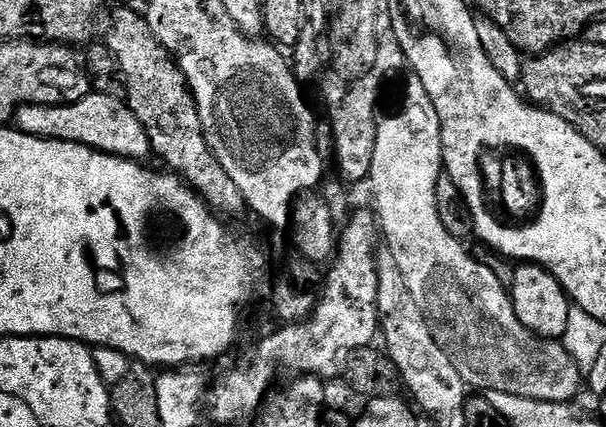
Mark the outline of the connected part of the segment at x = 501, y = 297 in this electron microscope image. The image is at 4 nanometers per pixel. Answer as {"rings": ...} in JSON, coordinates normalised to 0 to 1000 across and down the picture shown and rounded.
{"rings":[[[680,171],[670,176],[668,197],[662,204],[662,253],[650,269],[639,272],[637,279],[635,272],[624,276],[622,319],[619,321],[619,377],[612,377],[612,405],[607,415],[607,426],[611,431],[616,429],[616,466],[622,473],[619,513],[625,525],[627,548],[632,553],[634,576],[635,569],[642,576],[637,578],[639,593],[649,604],[652,621],[658,621],[658,639],[665,639],[665,658],[672,658],[672,677],[678,677],[678,696],[685,696],[685,714],[691,714],[691,733],[698,733],[703,761],[711,770],[711,789],[718,789],[724,817],[731,817],[731,827],[738,827],[744,855],[751,855],[757,883],[764,883],[769,909],[781,911],[781,906],[789,906],[794,913],[789,918],[794,920],[822,916],[850,930],[870,930],[871,934],[903,939],[904,944],[946,944],[950,937],[950,925],[957,920],[959,906],[962,916],[962,888],[954,871],[952,857],[946,852],[944,836],[936,827],[932,806],[917,792],[896,794],[893,787],[871,775],[850,733],[845,698],[837,693],[837,679],[823,665],[822,651],[817,649],[815,639],[810,639],[804,623],[794,621],[790,611],[781,607],[771,585],[769,571],[762,562],[752,560],[731,527],[731,518],[724,508],[724,480],[718,461],[718,433],[731,407],[724,265],[718,265],[718,246],[705,218],[701,187]]]}

